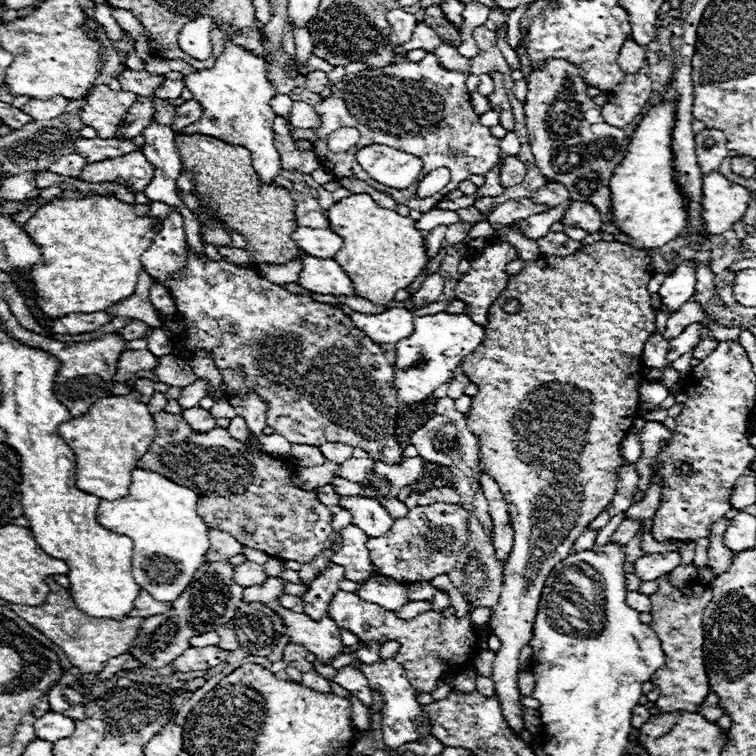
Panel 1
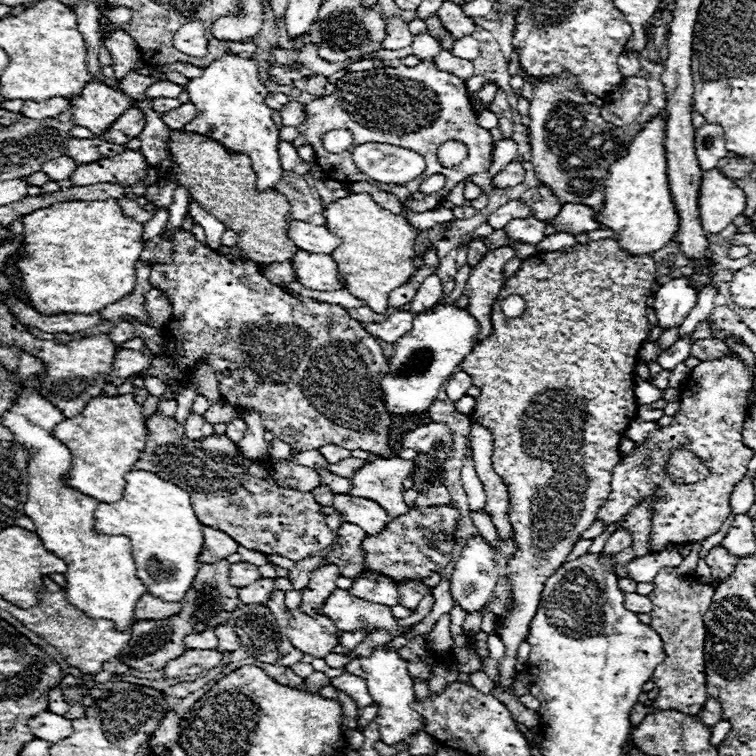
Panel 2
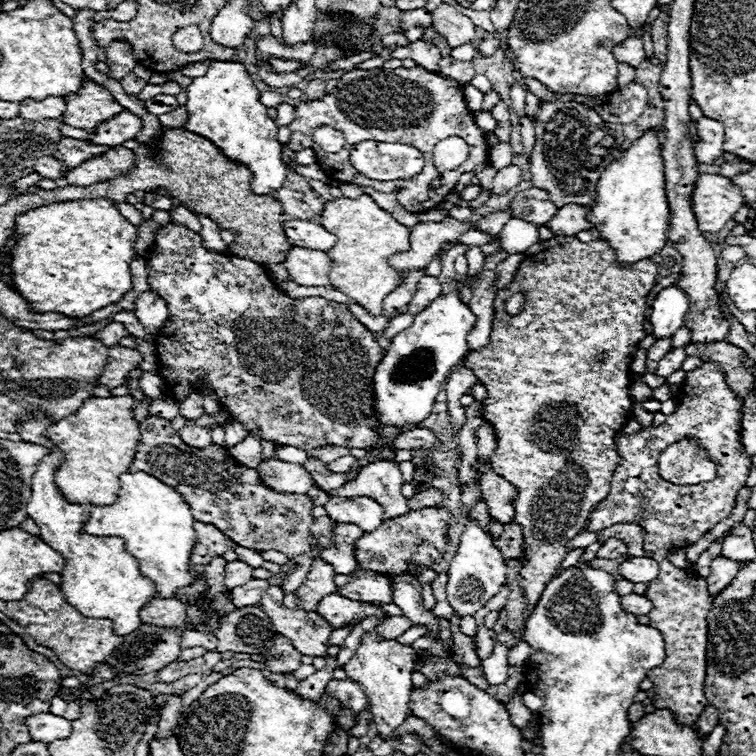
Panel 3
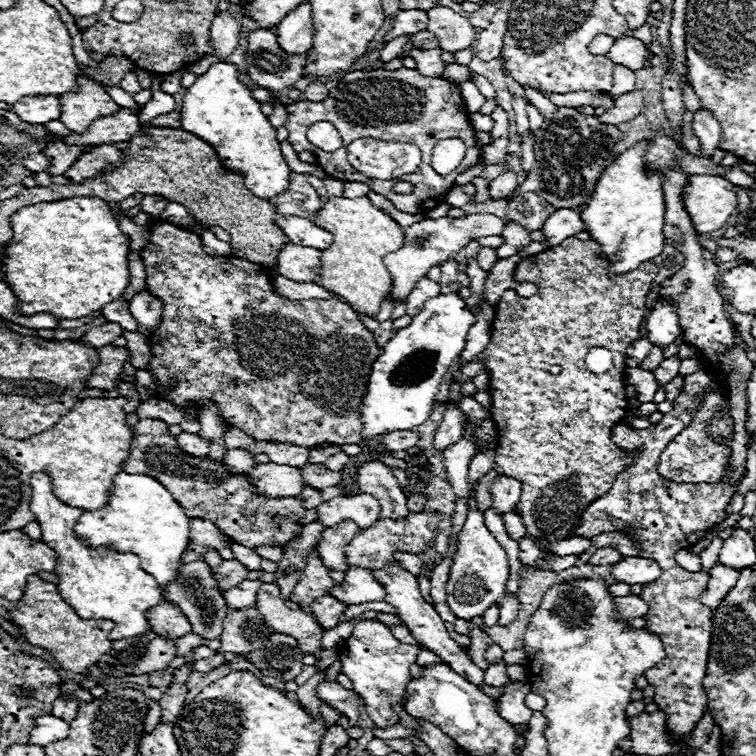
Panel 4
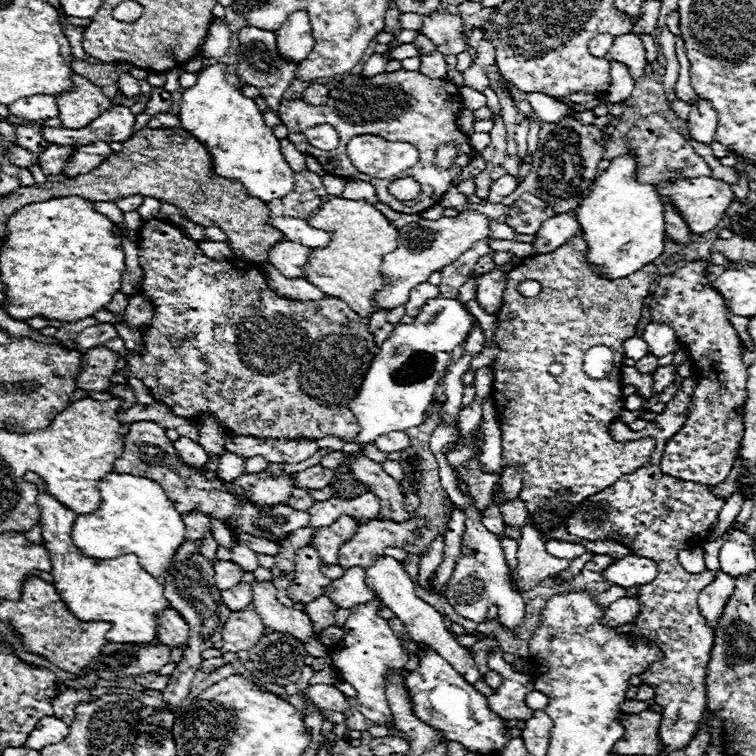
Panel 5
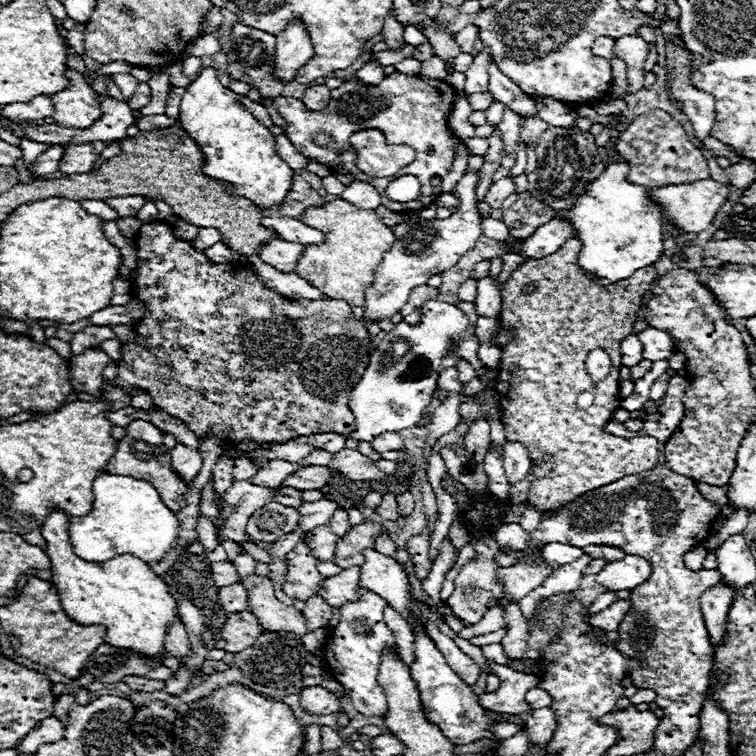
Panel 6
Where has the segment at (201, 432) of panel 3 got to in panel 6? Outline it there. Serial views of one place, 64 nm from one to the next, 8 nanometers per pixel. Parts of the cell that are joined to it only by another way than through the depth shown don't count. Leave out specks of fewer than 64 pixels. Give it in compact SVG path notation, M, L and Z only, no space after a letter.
M176 444L176 448L170 452L170 462L172 462L172 470L176 470L176 474L184 482L190 482L202 468L200 452L194 452L182 444Z

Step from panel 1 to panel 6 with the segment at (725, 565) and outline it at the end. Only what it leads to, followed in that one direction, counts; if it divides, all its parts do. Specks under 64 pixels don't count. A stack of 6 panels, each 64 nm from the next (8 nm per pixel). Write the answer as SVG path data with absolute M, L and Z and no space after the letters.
M716 584L708 592L704 592L700 604L702 604L702 614L704 622L708 626L710 642L712 648L716 650L720 644L724 644L724 634L726 634L726 618L728 618L728 608L732 606L732 590L726 584Z

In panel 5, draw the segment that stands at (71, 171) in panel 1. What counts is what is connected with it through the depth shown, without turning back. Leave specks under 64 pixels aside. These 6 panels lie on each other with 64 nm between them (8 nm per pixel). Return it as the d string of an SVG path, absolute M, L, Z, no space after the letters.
M18 146L8 148L8 154L10 154L10 162L16 164L16 166L20 166L20 168L30 168L32 164L38 162L38 158L34 158L30 152L26 152L26 150L18 148Z

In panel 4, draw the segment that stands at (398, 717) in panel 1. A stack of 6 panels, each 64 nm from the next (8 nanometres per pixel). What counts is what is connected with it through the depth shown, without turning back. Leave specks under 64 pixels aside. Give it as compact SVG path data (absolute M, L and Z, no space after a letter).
M370 618L356 622L352 636L338 648L342 674L352 680L354 692L358 692L358 696L364 700L364 712L378 728L398 724L400 718L392 710L392 704L404 702L406 684L410 680L410 664L416 662L416 652L416 646L398 642L386 624Z

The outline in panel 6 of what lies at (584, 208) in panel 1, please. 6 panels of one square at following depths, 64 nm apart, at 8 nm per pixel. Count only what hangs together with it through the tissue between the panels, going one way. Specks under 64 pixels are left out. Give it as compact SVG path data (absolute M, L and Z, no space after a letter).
M554 218L536 228L536 232L520 242L522 258L544 258L556 252L568 238L574 238L574 228L564 218Z

